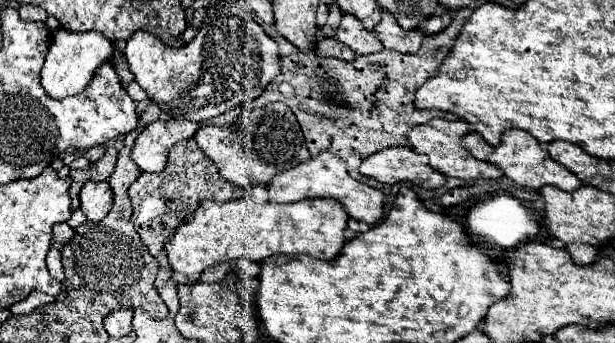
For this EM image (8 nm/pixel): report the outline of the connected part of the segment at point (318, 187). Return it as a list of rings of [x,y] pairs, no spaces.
[[[319,152],[317,156],[305,160],[303,164],[273,176],[271,184],[267,186],[267,196],[269,202],[281,202],[281,204],[299,202],[307,198],[335,198],[349,218],[367,222],[369,226],[377,224],[383,218],[383,200],[387,198],[387,194],[383,194],[381,190],[375,190],[363,182],[353,180],[345,170],[345,162],[331,152]]]

